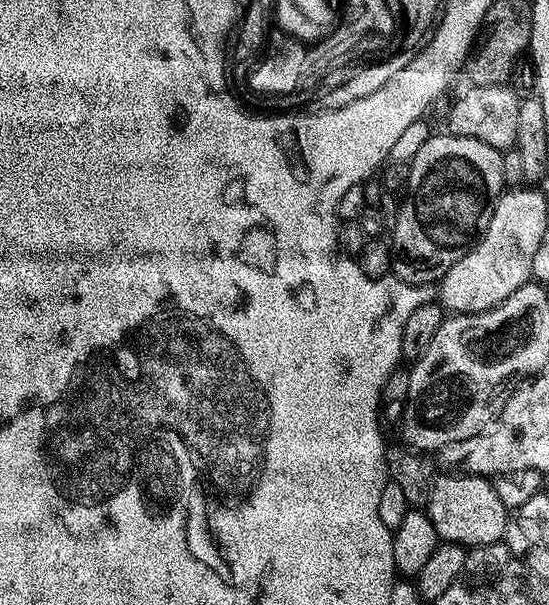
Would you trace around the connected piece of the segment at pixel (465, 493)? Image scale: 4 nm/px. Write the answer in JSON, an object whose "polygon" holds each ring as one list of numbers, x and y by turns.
{"polygon":[[468,474,434,475,429,501,423,508,442,541,459,544,469,550,504,541,505,527,511,515,510,509,503,506,499,494,495,494,492,479]]}

